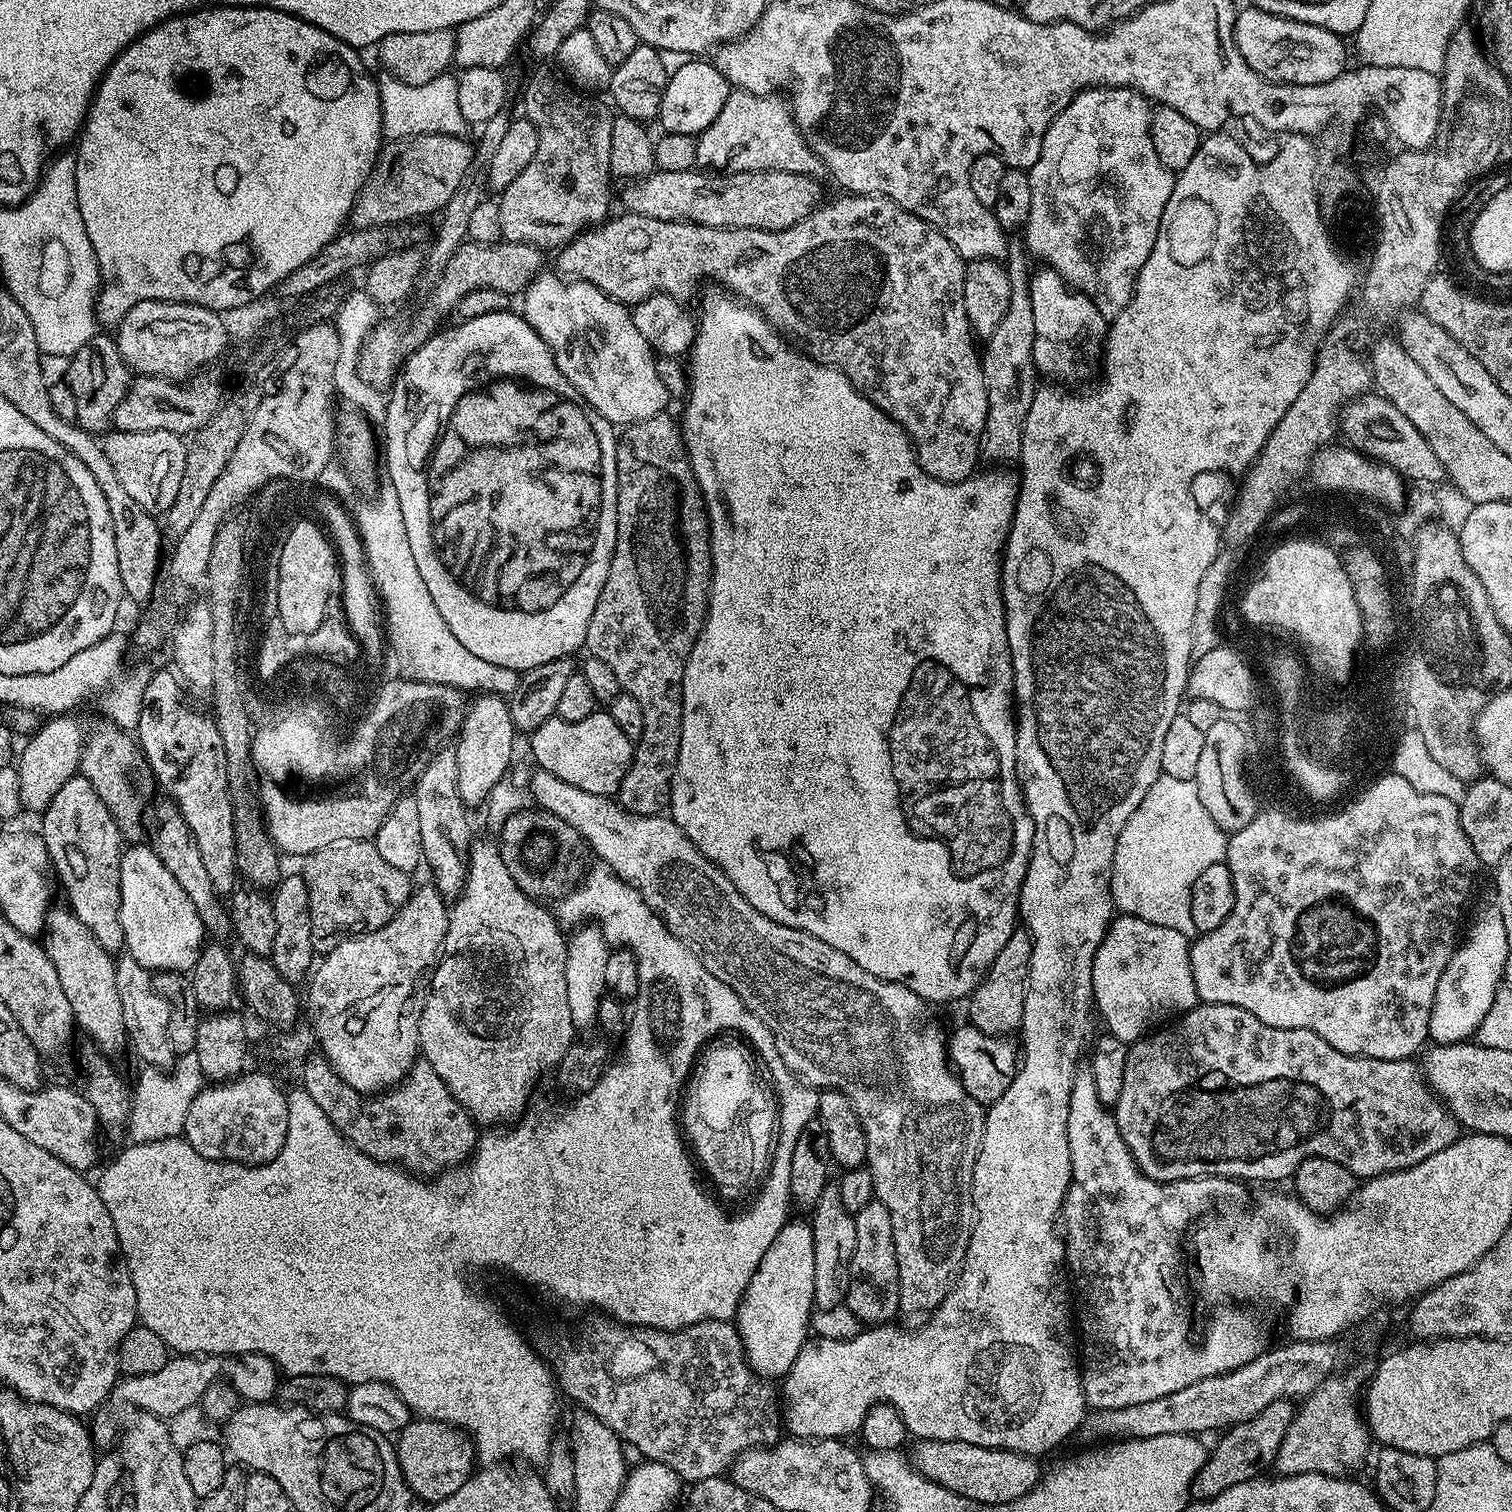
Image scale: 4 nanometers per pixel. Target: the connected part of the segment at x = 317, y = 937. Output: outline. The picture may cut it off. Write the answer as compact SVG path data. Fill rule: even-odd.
M341 838L303 857L302 864L310 894L312 951L316 954L326 954L351 936L386 926L414 891L413 877L385 862L372 840Z

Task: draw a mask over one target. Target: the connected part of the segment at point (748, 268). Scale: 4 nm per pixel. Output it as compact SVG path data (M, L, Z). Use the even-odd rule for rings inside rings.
M840 194L837 200L821 203L802 222L792 228L783 228L777 232L767 232L761 228L707 228L701 224L688 224L685 220L659 220L645 216L613 215L603 224L585 230L576 239L559 249L555 267L561 273L577 280L585 280L603 290L607 296L614 298L620 304L634 306L642 302L647 296L655 292L665 292L668 296L681 302L687 301L687 296L696 288L696 283L703 276L717 280L731 295L739 298L743 303L760 311L768 323L783 334L803 355L809 356L819 364L828 364L837 368L867 400L874 402L878 410L882 410L912 440L912 447L916 450L916 460L922 470L936 480L947 484L961 484L977 471L976 456L981 455L980 440L984 437L986 414L988 413L988 399L986 398L986 378L981 353L978 351L977 337L972 331L966 316L966 302L964 301L964 257L946 242L946 238L937 228L930 227L925 220L910 214L902 206L888 199L887 196L857 196L855 194Z

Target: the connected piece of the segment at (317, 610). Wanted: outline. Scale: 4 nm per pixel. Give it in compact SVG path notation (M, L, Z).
M300 524L283 547L278 573L278 614L289 636L304 638L323 629L327 602L341 588L342 573L337 554L324 544L323 534L316 532L313 524Z

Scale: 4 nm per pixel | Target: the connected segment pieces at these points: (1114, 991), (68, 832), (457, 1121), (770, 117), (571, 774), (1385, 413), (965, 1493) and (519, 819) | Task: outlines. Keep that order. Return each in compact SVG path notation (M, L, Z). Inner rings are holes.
M1117 915L1108 928L1106 938L1102 938L1092 963L1092 998L1099 1019L1100 1016L1104 1019L1104 1028L1129 1046L1163 1025L1167 1016L1183 1016L1198 1003L1189 937L1178 934L1178 930L1170 930L1170 926L1154 926L1154 922L1146 922L1137 916Z
M82 774L74 775L70 778L70 782L66 782L66 786L62 786L62 790L58 790L58 794L54 794L54 798L50 802L50 806L45 808L42 813L42 819L44 821L41 822L40 828L38 827L39 835L44 837L44 845L46 846L46 850L48 851L48 858L51 864L51 867L54 869L55 876L55 868L56 868L56 876L60 879L60 884L64 887L64 892L68 895L68 900L66 900L67 907L72 909L72 913L78 918L78 922L82 922L82 926L86 926L86 930L90 930L90 934L94 934L94 938L98 938L98 944L102 946L102 950L106 950L107 952L111 952L113 954L120 954L125 951L124 946L124 935L122 934L122 918L120 917L120 907L122 906L122 886L120 885L120 879L122 878L122 870L120 867L122 866L122 858L124 857L124 849L126 847L125 841L122 839L120 834L120 828L116 824L115 818L110 814L110 810L106 806L106 802L102 802L102 798L98 798L98 790L94 790L94 786L84 777Z
M312 1054L303 1061L304 1080L302 1086L314 1102L318 1102L322 1114L330 1118L330 1122L347 1140L362 1154L374 1158L379 1164L398 1164L413 1174L424 1178L436 1178L441 1174L461 1167L476 1151L478 1128L468 1111L450 1094L446 1082L438 1078L434 1066L423 1058L417 1058L412 1068L399 1084L376 1095L365 1094L354 1090L346 1081L338 1076L323 1054Z
M729 91L722 110L718 110L718 118L714 118L714 122L710 122L710 126L706 126L706 130L696 136L696 144L695 167L713 174L761 172L773 168L783 172L793 172L799 176L816 178L821 175L819 172L822 172L820 160L812 153L811 146L804 141L804 136L798 130L789 101L780 94L759 96L753 92Z
M604 710L590 714L590 718L582 718L582 722L566 722L559 718L542 722L542 726L538 726L530 733L530 740L532 740L532 756L536 759L535 767L539 771L554 774L554 778L562 778L562 782L570 782L570 786L578 786L578 790L590 790L590 794L615 797L620 791L622 778L632 765L634 741L626 738L622 730L618 730L614 718L610 718Z
M1365 394L1344 405L1344 411L1340 413L1338 432L1341 437L1348 439L1345 441L1356 451L1390 466L1405 481L1436 486L1432 484L1445 479L1444 467L1438 462L1438 454L1430 450L1430 442L1426 442L1426 438L1418 434L1414 422L1410 422L1410 418L1406 418L1406 414L1398 410L1398 406L1388 401L1387 396Z
M917 1439L915 1443L911 1445L913 1448L910 1451L912 1467L930 1482L956 1492L976 1506L1014 1502L1025 1496L1042 1479L1041 1461L1035 1456L1023 1456L1020 1452L1008 1452L1004 1448L978 1446L969 1440Z
M521 810L509 816L499 829L498 847L510 878L527 896L541 902L555 902L572 891L582 876L580 856L576 847L581 847L579 835L562 818L543 810Z

